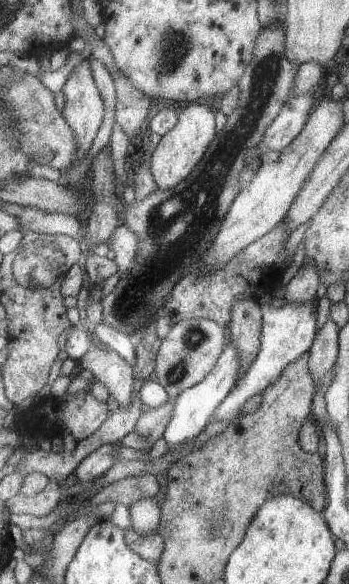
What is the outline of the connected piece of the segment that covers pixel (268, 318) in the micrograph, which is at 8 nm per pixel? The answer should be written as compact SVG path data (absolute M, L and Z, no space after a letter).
M268 298L260 302L263 314L261 328L261 343L254 362L249 369L240 376L236 388L230 392L229 396L217 406L210 422L222 421L230 423L233 421L244 403L256 394L262 394L268 385L284 372L284 369L294 361L297 361L304 353L308 353L313 340L317 335L317 313L312 309L312 303L286 303L281 308L270 307Z

